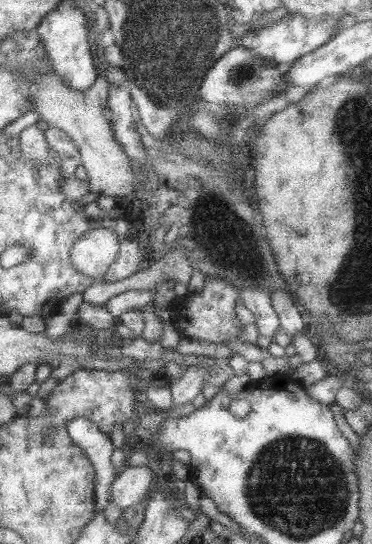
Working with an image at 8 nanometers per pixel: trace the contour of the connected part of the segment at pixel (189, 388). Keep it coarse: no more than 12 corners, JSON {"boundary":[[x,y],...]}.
{"boundary":[[202,366],[170,380],[175,407],[192,403],[207,383]]}

